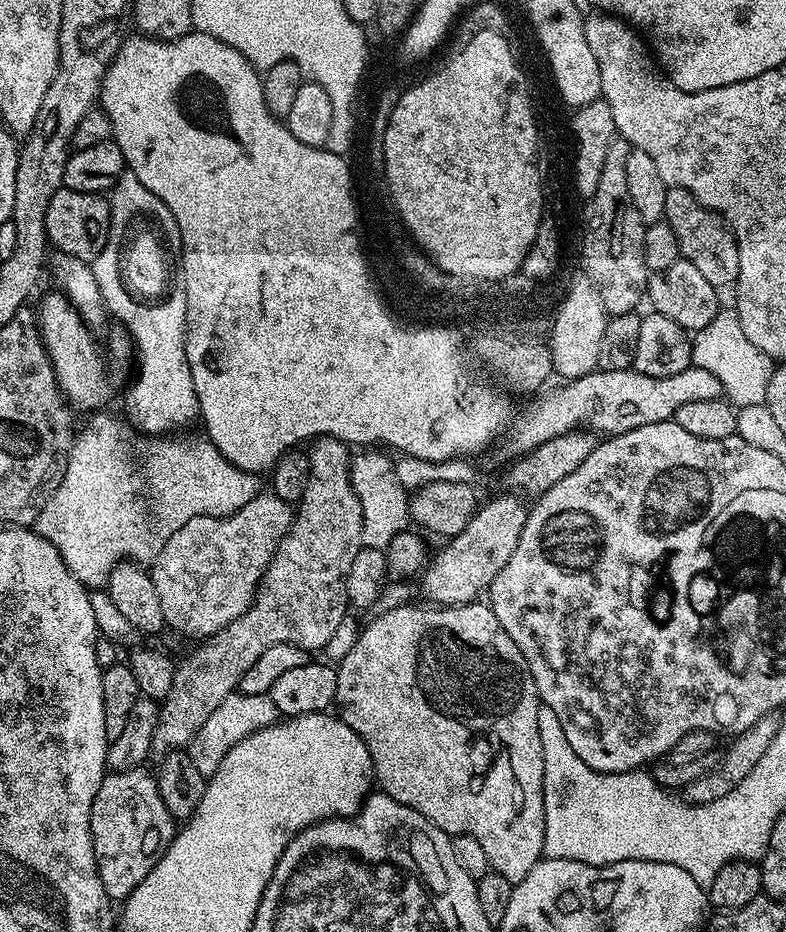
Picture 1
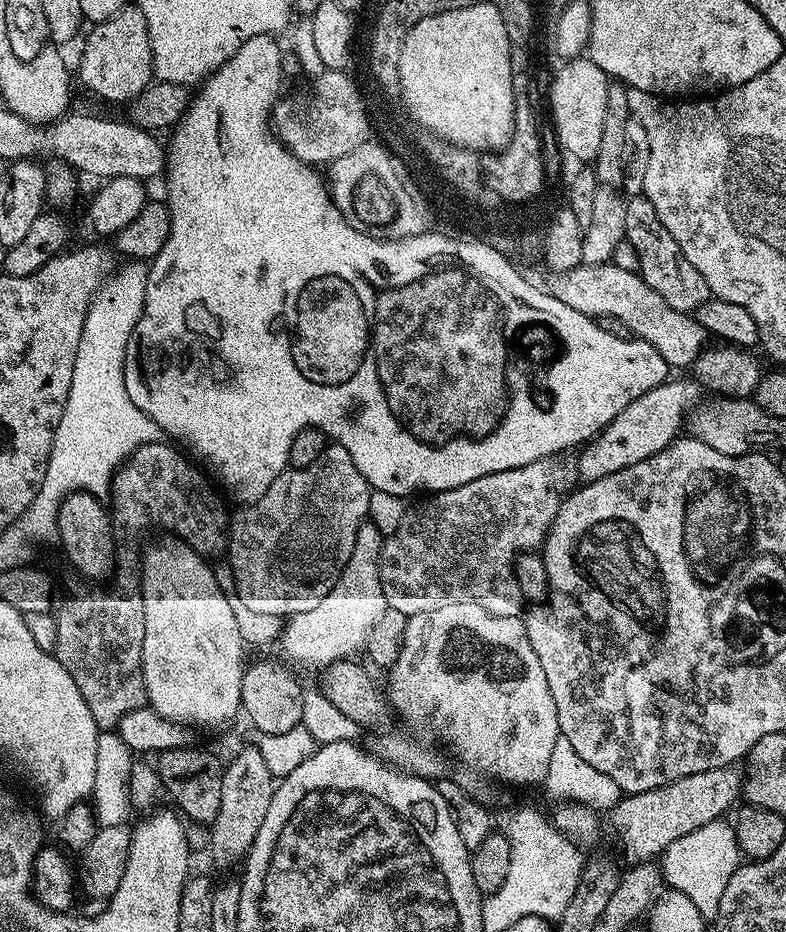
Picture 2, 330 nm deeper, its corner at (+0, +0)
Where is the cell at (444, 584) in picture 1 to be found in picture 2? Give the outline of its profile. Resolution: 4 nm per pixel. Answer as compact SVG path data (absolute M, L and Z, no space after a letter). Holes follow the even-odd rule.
M669 378L654 390L646 390L642 398L634 398L622 414L618 414L609 424L601 428L597 436L592 437L579 449L580 457L576 460L575 471L580 471L579 479L587 482L606 478L606 474L618 474L634 462L642 462L670 446L681 435L686 424L686 417L697 404L701 403L702 389L695 380L675 380Z

